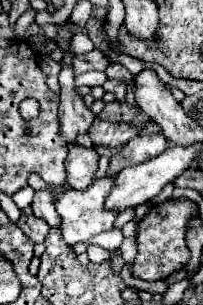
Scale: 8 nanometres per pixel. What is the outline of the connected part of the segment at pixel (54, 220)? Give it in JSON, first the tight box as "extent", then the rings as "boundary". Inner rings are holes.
{"extent":[31,189,61,227],"boundary":[[[45,189],[35,191],[31,207],[33,207],[33,215],[35,217],[43,219],[49,227],[59,227],[61,217],[57,215],[57,209],[55,209],[55,203],[53,203],[53,195],[49,195],[49,191],[45,191]]]}

